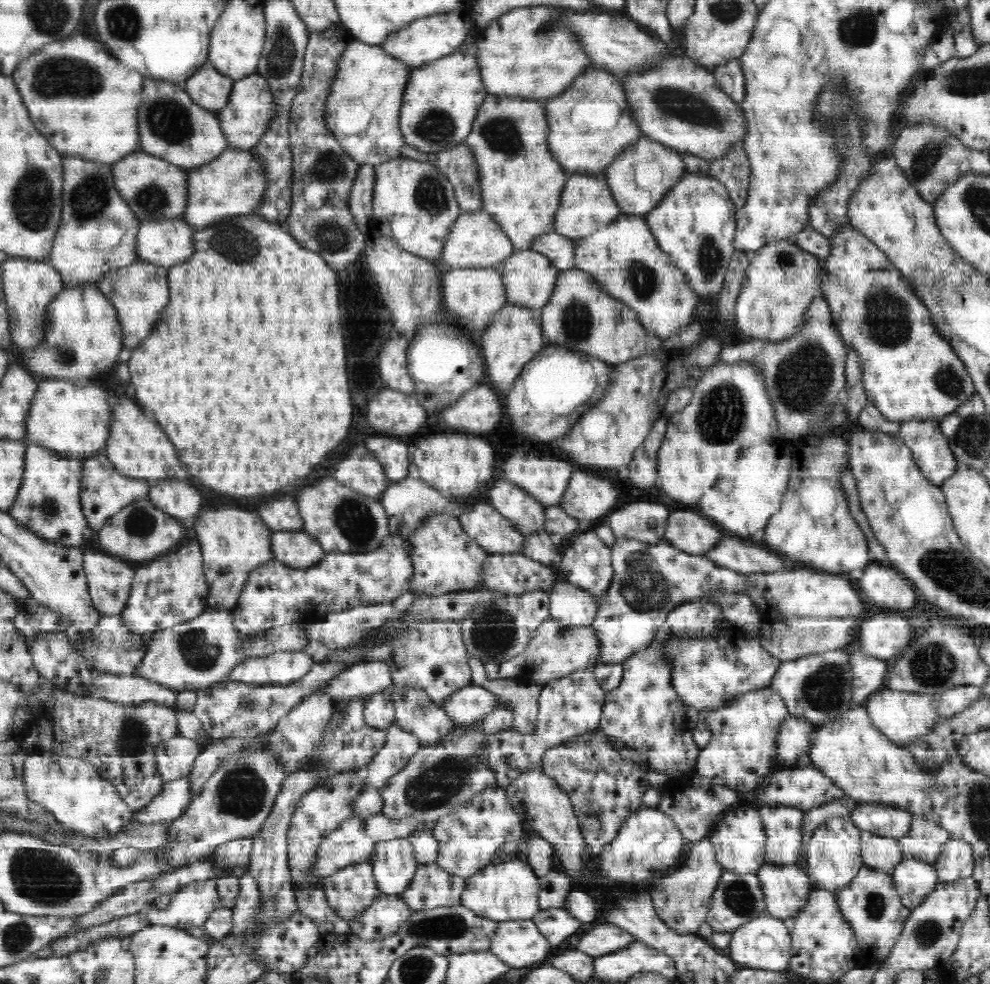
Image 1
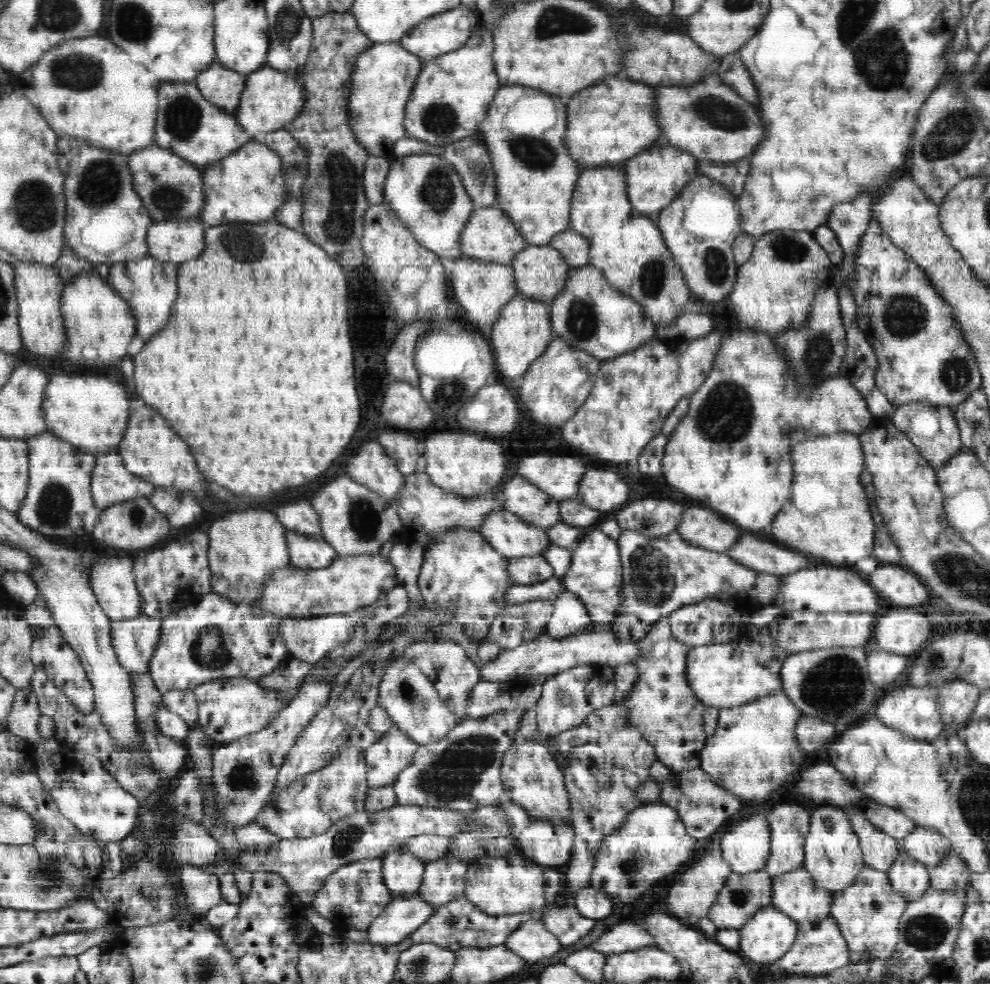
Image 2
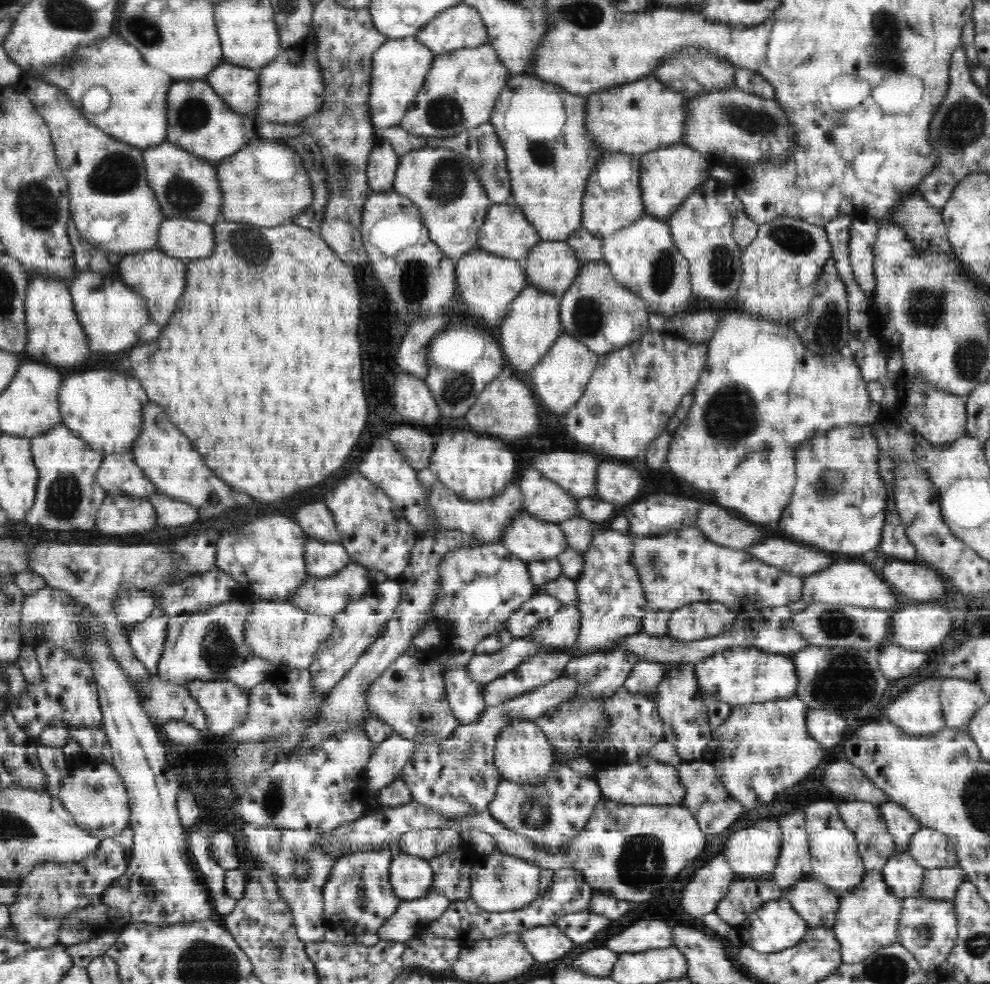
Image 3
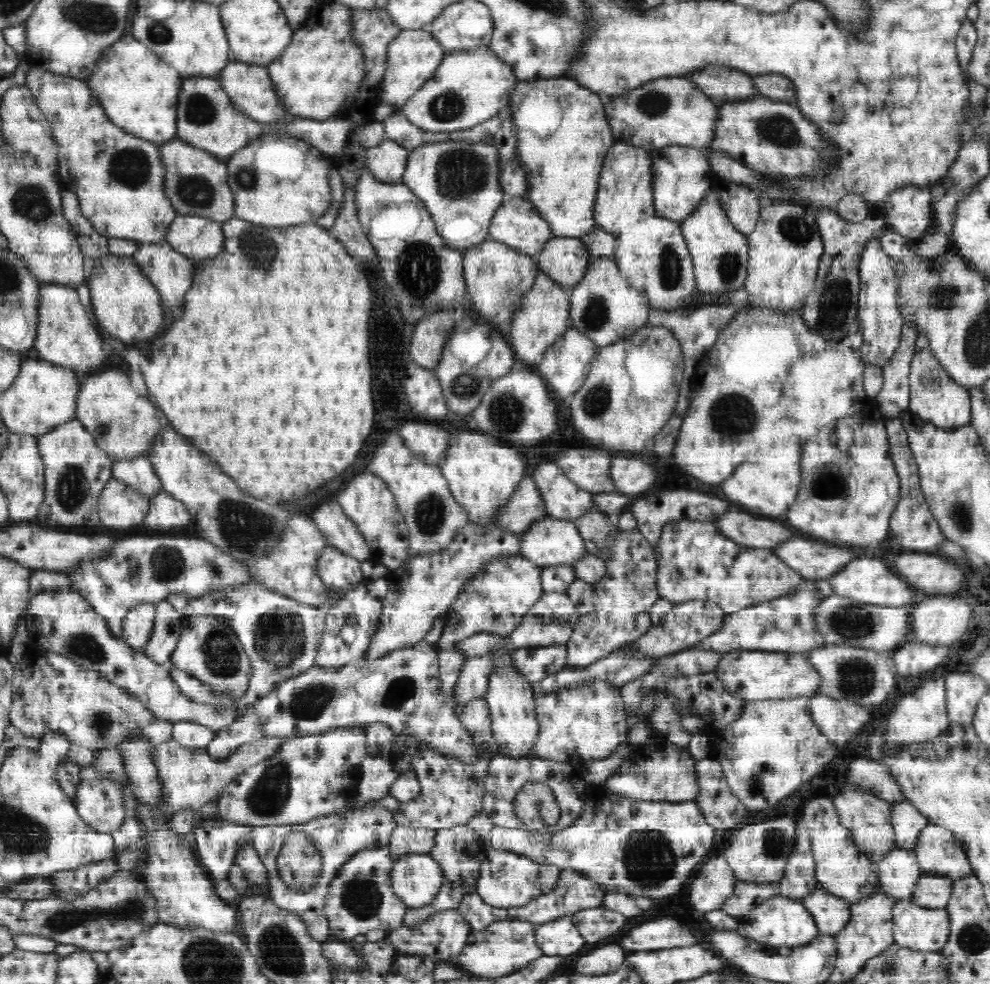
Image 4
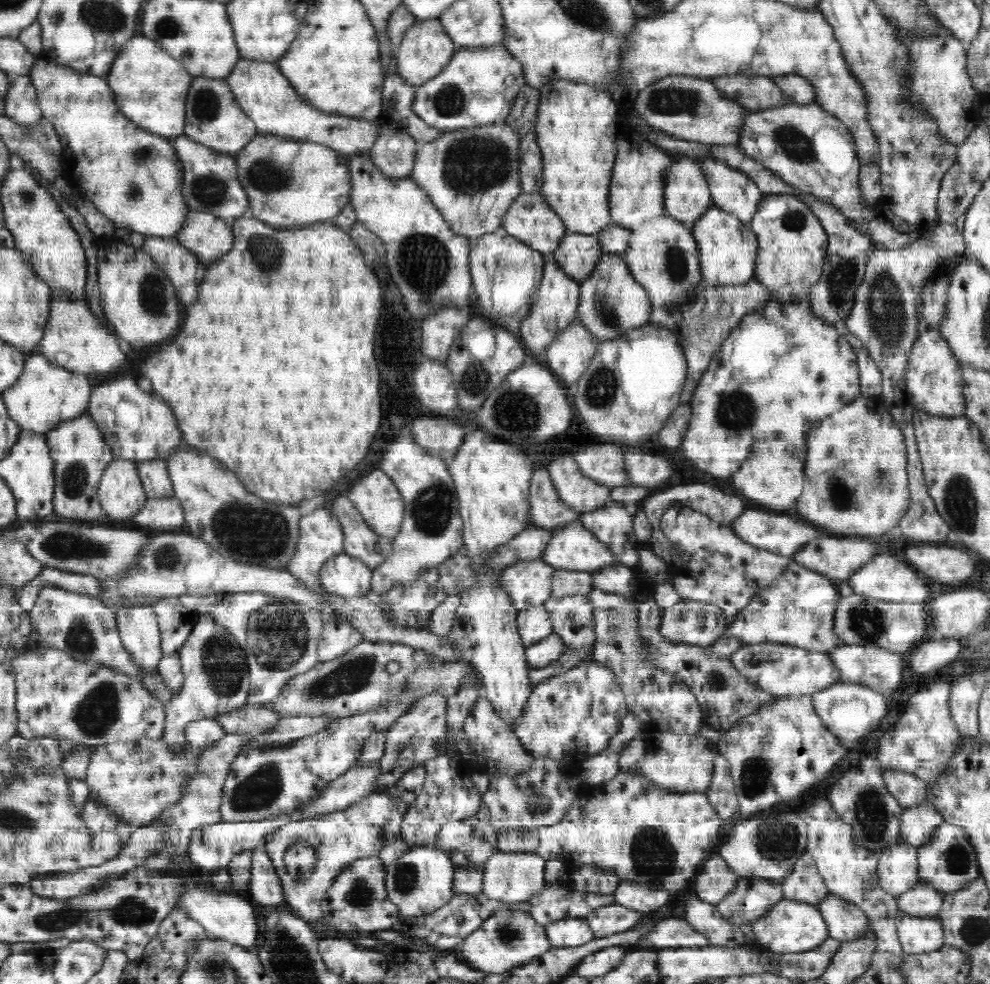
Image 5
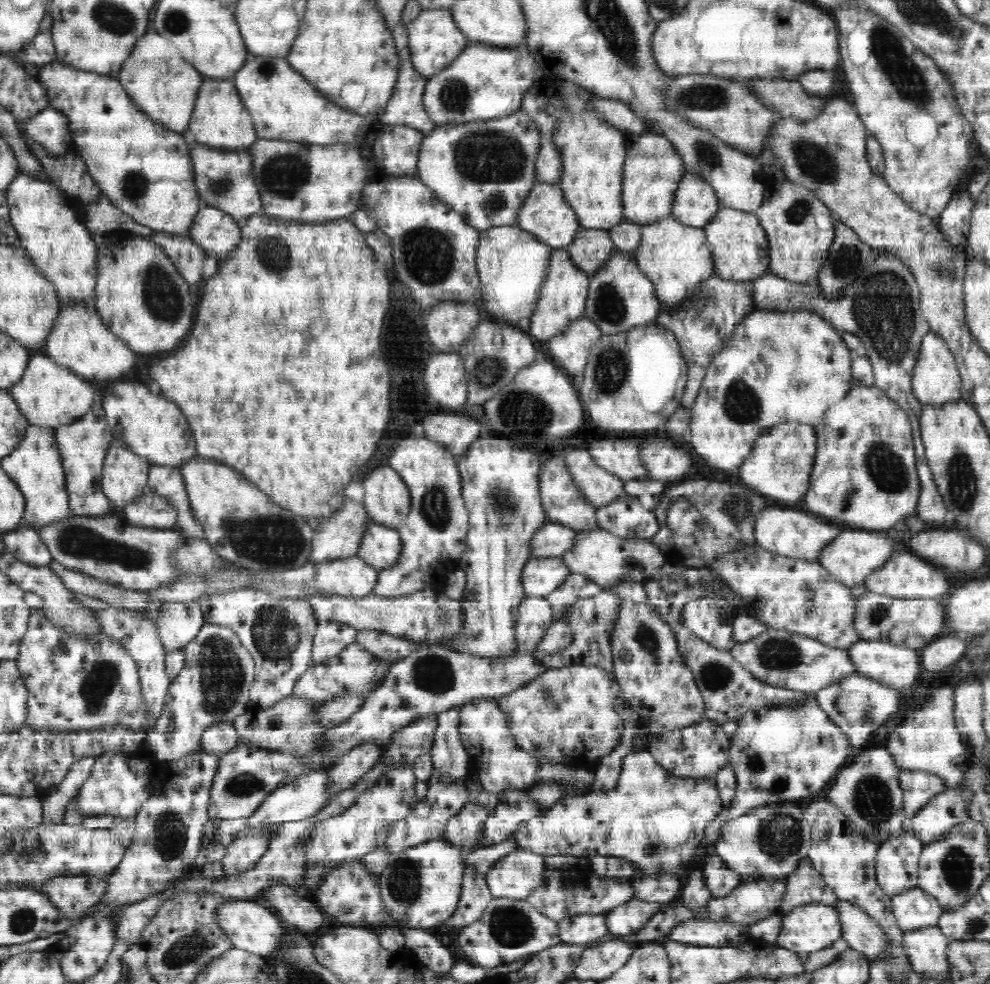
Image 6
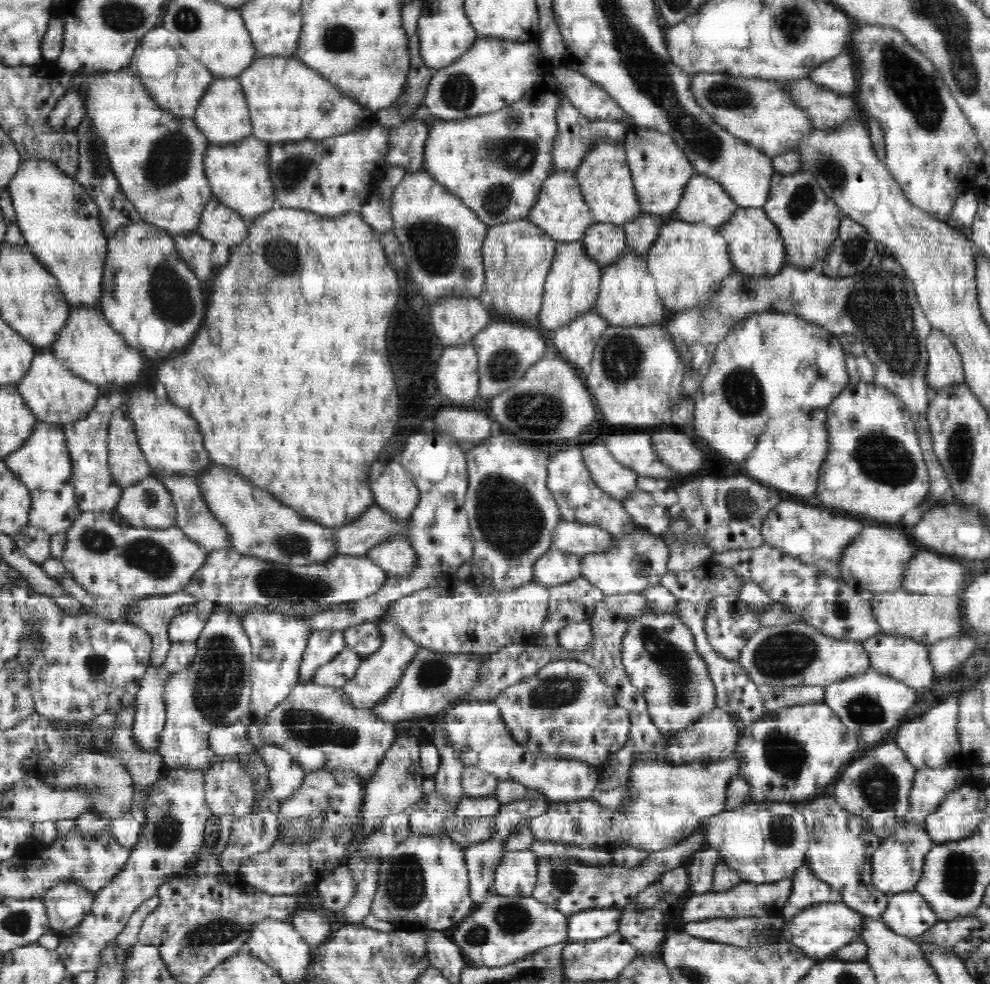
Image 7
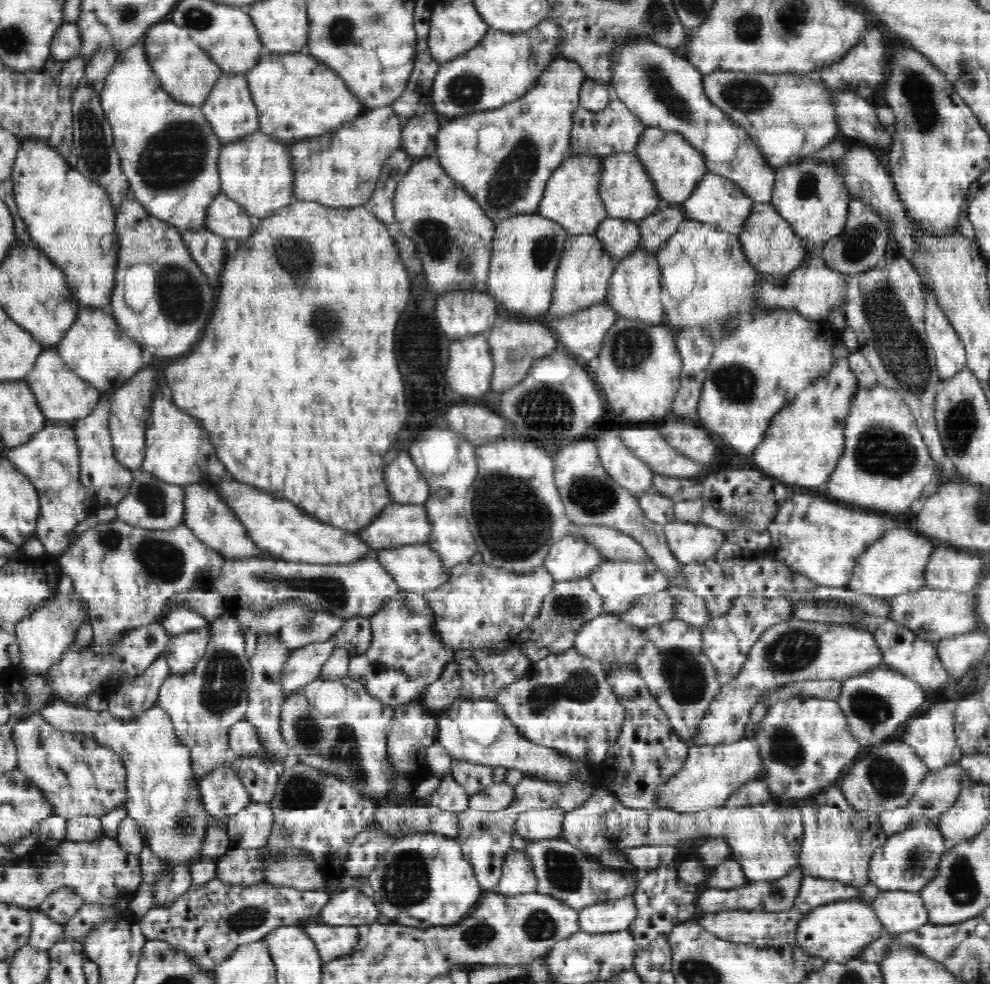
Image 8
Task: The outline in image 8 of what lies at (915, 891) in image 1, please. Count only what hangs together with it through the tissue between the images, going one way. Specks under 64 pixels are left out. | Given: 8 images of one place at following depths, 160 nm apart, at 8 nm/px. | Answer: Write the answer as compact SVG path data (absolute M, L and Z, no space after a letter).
M920 824L908 828L900 836L889 835L886 842L878 847L871 856L869 879L882 891L920 892L926 883L937 875L937 868L944 854L951 848L938 828L930 828L930 824Z

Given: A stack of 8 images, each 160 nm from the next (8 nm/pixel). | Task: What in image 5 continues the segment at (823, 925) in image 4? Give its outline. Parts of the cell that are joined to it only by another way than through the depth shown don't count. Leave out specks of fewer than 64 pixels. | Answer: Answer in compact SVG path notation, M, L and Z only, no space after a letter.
M828 895L817 904L826 923L830 938L850 942L867 933L871 920L868 915L850 901L836 895Z

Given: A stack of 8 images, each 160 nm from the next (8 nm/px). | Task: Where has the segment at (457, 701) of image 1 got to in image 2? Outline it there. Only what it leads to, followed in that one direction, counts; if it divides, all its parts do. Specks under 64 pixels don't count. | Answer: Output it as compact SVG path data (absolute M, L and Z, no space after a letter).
M521 675L506 682L478 681L469 694L465 718L492 716L498 710L534 709L546 676Z

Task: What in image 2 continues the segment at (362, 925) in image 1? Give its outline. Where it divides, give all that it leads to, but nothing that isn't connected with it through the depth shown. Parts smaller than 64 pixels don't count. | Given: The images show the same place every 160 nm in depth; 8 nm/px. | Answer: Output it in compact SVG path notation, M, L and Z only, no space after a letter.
M418 894L393 898L367 928L368 940L372 944L396 944L426 922L435 908Z

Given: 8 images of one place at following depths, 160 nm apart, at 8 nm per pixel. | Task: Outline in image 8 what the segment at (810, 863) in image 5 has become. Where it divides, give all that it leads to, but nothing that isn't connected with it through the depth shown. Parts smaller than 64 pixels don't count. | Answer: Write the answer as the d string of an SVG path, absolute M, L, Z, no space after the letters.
M805 875L801 885L793 907L804 914L828 903L845 901L858 896L858 889L835 880L819 879Z

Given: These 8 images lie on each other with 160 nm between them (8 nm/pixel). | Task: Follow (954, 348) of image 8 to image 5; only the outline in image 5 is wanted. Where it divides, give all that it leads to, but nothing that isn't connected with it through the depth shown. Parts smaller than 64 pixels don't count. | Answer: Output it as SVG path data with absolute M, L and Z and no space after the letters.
M936 328L922 330L914 341L907 364L906 390L916 409L932 416L965 416L962 373L948 343Z

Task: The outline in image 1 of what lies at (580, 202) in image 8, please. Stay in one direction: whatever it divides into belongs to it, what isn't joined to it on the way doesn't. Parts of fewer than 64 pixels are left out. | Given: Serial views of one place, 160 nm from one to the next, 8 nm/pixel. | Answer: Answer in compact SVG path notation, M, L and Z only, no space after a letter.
M484 209L461 213L445 237L446 242L438 258L451 269L499 267L515 251L509 236L495 221L494 216Z

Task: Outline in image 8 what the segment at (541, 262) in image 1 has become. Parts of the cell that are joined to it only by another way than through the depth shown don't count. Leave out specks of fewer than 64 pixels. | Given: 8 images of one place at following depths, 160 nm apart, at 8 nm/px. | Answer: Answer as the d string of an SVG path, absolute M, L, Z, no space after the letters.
M606 217L595 230L596 239L614 261L618 262L639 248L637 221Z

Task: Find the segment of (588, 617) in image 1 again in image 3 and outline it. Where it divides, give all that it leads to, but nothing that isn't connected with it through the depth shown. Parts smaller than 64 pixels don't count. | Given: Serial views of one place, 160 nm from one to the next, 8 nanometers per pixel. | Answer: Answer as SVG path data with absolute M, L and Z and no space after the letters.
M563 605L555 619L538 624L537 630L526 637L534 643L562 650L576 644L581 628L581 610L577 606Z

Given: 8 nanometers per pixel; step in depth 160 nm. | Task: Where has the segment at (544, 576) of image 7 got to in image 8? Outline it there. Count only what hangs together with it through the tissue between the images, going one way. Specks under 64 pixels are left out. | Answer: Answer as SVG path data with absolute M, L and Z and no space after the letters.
M571 533L554 542L548 551L543 565L555 582L588 577L602 561L606 561L595 546Z

